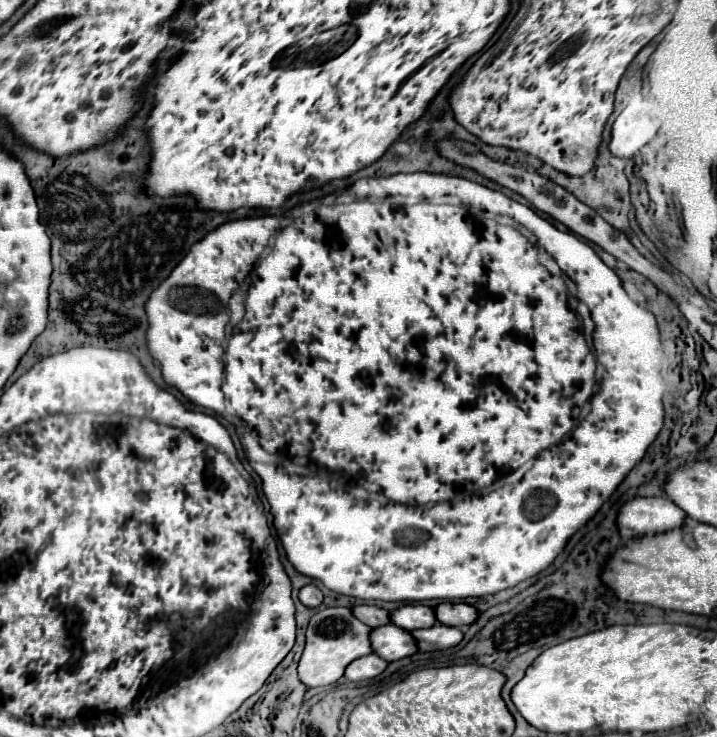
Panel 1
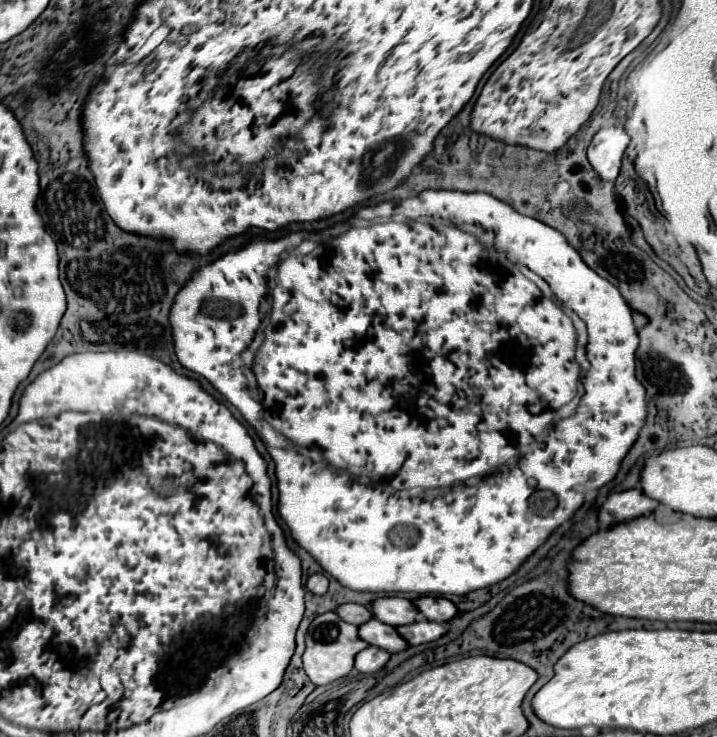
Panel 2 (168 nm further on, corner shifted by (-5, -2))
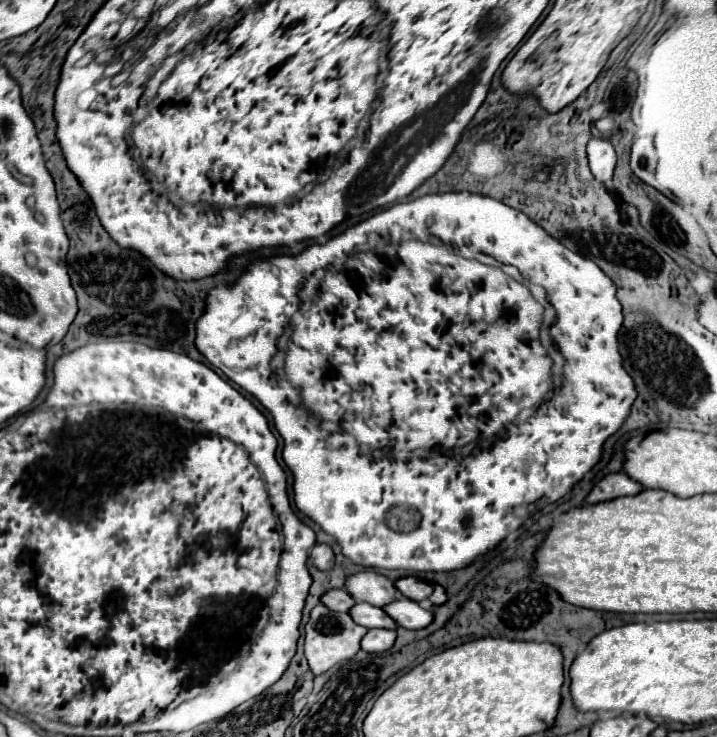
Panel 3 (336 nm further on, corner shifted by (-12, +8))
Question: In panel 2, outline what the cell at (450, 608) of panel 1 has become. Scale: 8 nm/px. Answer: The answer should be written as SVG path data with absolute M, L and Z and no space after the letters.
M419 597L415 599L415 603L429 621L449 623L457 615L457 607L445 597Z

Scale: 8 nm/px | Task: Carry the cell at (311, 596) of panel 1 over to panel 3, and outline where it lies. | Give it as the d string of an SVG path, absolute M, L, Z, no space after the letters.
M324 543L322 545L314 545L310 557L312 557L312 563L322 571L334 567L334 551L332 551L330 545L324 545Z

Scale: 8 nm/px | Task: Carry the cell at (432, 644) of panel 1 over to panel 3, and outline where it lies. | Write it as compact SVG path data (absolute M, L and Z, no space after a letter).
M398 597L396 601L384 605L382 611L390 615L396 621L396 625L404 625L406 629L422 629L428 623L432 623L432 611L418 607L416 601L406 597Z

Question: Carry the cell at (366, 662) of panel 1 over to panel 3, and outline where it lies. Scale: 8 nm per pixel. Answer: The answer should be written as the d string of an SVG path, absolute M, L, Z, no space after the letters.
M370 629L362 637L362 649L368 653L384 653L392 649L396 641L396 631L394 629Z

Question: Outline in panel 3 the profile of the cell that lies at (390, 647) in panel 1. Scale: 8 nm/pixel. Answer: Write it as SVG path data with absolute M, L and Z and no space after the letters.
M356 603L350 609L348 615L354 619L354 623L358 623L366 629L372 629L372 627L396 629L396 623L386 613L382 613L380 607L374 607L374 605L368 605L368 603Z

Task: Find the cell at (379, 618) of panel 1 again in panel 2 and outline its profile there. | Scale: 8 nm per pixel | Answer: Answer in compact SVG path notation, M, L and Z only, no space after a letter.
M347 603L347 605L339 605L337 607L337 615L341 615L341 619L345 619L347 623L353 625L363 625L369 619L373 619L373 613L369 607L365 605L355 605L355 603Z

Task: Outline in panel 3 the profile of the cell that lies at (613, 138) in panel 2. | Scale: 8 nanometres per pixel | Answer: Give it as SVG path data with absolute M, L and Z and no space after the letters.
M590 139L588 143L588 163L596 181L610 185L616 165L616 153L606 139Z

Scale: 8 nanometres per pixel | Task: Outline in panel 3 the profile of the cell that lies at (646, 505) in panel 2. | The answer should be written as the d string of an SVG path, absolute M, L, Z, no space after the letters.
M608 473L592 487L592 491L586 495L586 501L588 505L594 505L624 495L636 495L640 491L642 487L636 481L632 481L626 473Z

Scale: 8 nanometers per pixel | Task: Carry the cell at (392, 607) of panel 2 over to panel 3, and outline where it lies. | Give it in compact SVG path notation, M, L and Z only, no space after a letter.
M360 571L360 573L348 575L346 591L352 595L354 601L366 601L376 607L382 607L388 601L394 601L396 597L400 597L394 583L376 571Z

